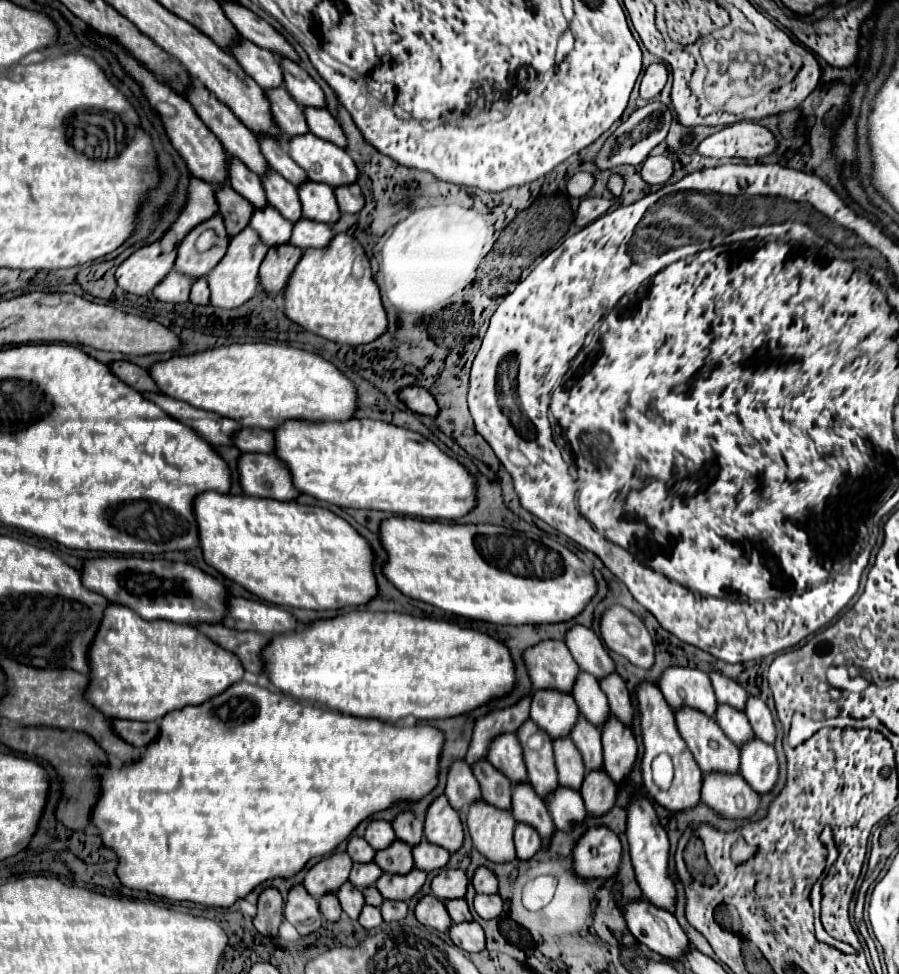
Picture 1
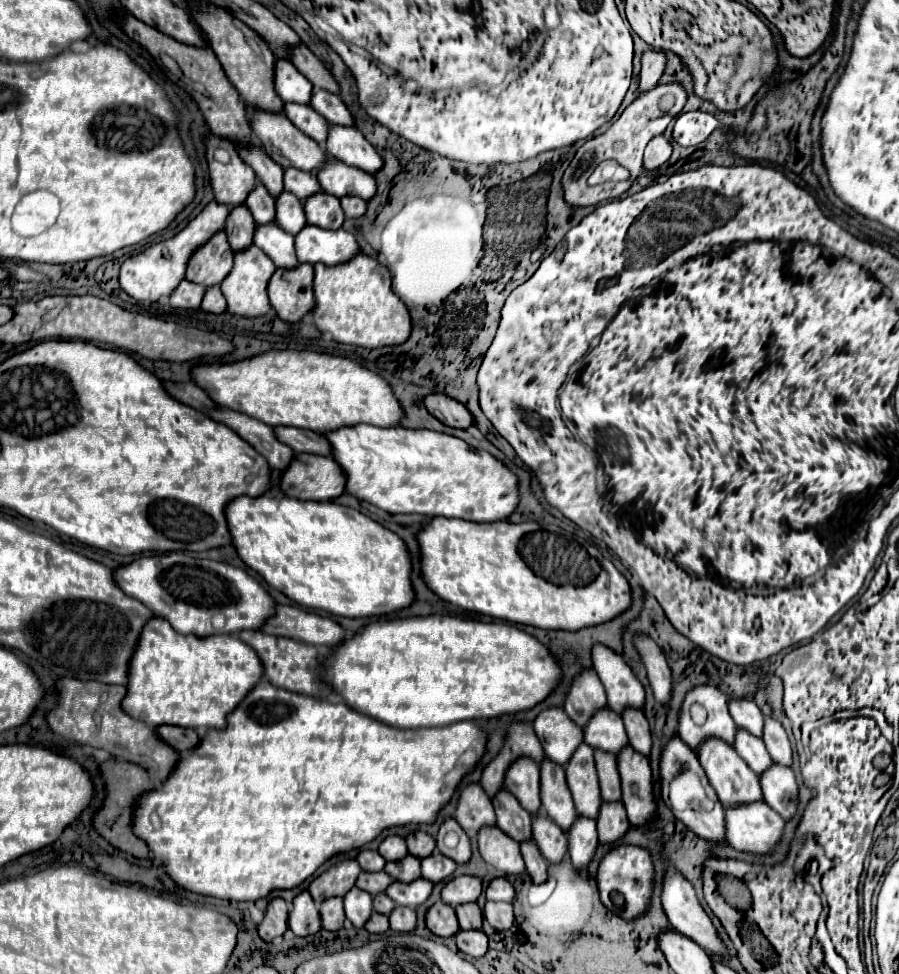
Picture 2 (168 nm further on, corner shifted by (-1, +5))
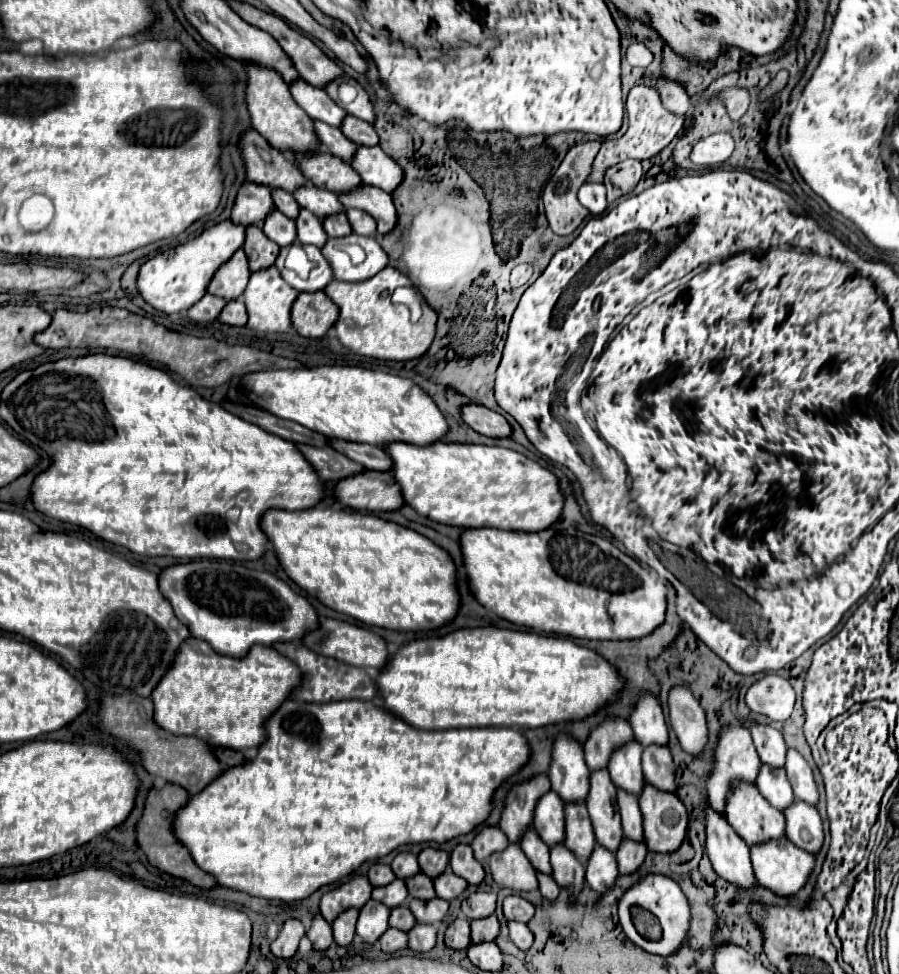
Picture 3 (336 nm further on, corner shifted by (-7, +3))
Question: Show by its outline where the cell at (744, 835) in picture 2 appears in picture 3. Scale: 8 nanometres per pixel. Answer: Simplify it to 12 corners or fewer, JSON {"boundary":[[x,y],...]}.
{"boundary":[[788,837],[750,847],[756,879],[796,893],[814,867]]}

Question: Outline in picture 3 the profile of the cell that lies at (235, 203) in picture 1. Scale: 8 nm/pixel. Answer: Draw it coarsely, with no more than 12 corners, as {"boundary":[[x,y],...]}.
{"boundary":[[258,225],[246,227],[252,271],[270,267],[280,247]]}

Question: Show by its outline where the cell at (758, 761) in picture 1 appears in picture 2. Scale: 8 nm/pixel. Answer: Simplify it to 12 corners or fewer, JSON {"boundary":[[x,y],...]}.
{"boundary":[[772,765],[760,777],[764,801],[792,819],[798,783],[792,769]]}

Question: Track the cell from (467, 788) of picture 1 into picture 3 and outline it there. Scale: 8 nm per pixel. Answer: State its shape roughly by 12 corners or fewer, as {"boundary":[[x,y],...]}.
{"boundary":[[496,825],[476,833],[470,847],[478,861],[506,849],[506,833]]}

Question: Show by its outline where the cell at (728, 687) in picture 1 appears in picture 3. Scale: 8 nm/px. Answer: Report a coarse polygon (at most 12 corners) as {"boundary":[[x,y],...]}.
{"boundary":[[750,727],[762,763],[784,767],[786,743],[778,729]]}

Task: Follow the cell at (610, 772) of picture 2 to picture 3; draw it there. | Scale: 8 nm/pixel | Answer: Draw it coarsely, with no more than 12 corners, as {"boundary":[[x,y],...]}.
{"boundary":[[616,793],[622,829],[628,839],[642,841],[638,799]]}

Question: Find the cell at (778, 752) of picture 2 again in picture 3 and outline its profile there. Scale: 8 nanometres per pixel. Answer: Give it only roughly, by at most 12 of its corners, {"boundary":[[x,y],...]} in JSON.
{"boundary":[[786,749],[786,773],[794,797],[818,803],[818,789],[806,759]]}

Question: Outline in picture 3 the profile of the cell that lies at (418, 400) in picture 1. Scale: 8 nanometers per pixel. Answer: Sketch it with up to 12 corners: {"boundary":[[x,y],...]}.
{"boundary":[[476,403],[462,405],[460,417],[488,437],[512,433],[502,415]]}

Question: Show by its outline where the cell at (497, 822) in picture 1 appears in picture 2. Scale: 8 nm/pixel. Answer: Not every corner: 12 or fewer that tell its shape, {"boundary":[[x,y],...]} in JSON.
{"boundary":[[498,827],[480,831],[482,859],[504,875],[526,871],[520,845]]}

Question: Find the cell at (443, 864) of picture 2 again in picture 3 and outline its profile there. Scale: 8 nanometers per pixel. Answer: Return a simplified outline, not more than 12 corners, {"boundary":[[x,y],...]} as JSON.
{"boundary":[[450,869],[434,879],[440,899],[452,901],[466,889],[466,879]]}

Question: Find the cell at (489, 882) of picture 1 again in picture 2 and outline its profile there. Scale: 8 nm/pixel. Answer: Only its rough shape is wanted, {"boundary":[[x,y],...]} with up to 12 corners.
{"boundary":[[494,879],[488,901],[514,903],[516,891],[506,879]]}

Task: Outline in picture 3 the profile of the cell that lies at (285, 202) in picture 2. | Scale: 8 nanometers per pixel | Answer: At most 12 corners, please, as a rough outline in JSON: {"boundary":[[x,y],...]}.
{"boundary":[[300,209],[296,237],[322,247],[328,239],[322,221]]}

